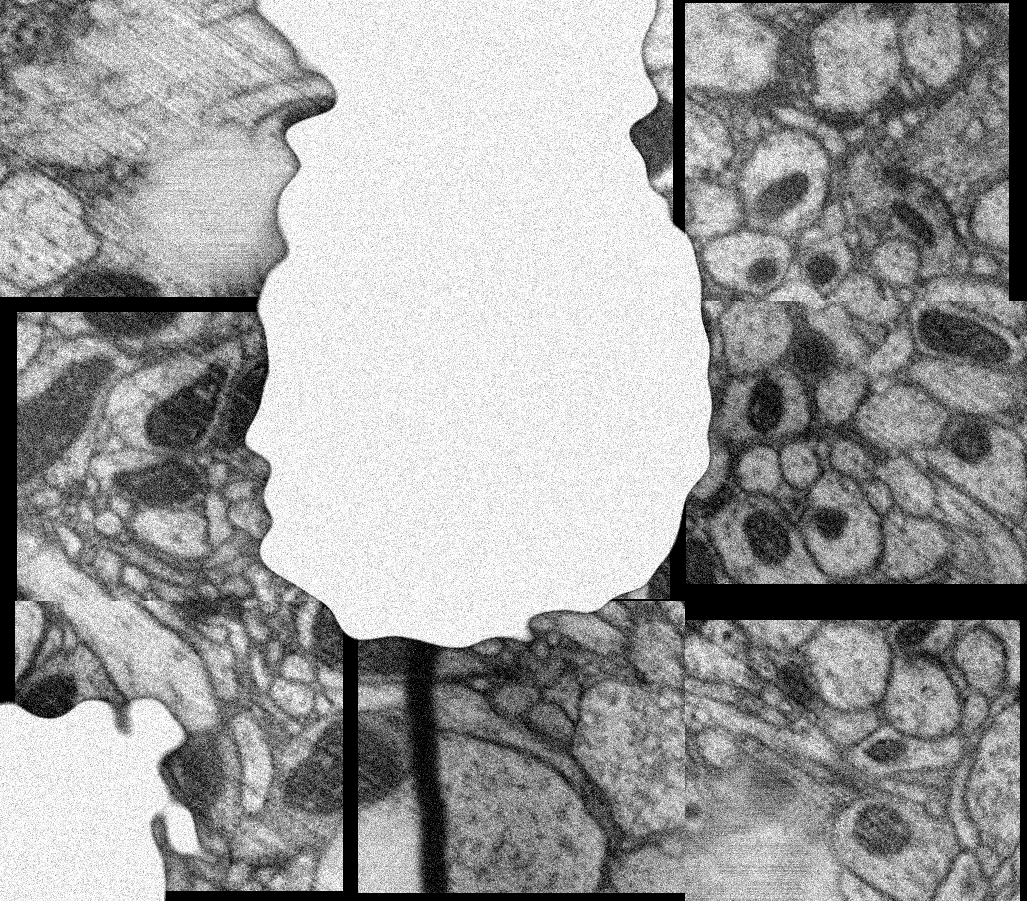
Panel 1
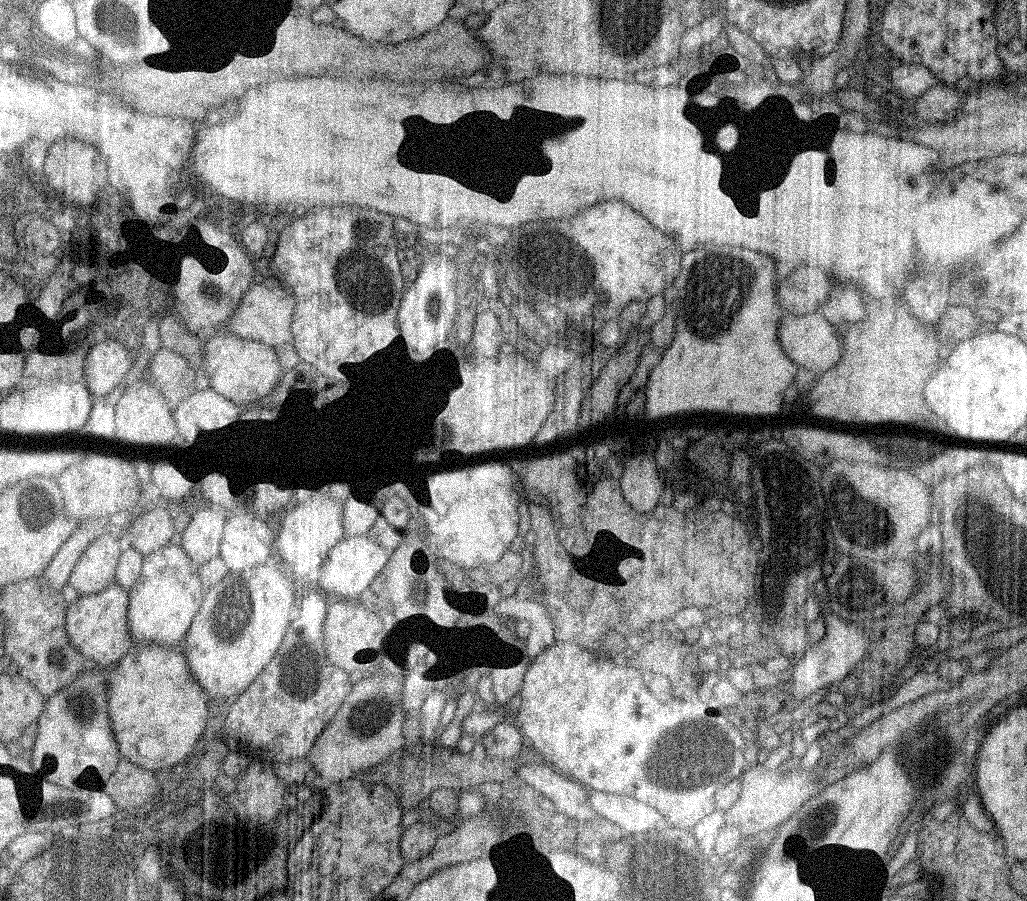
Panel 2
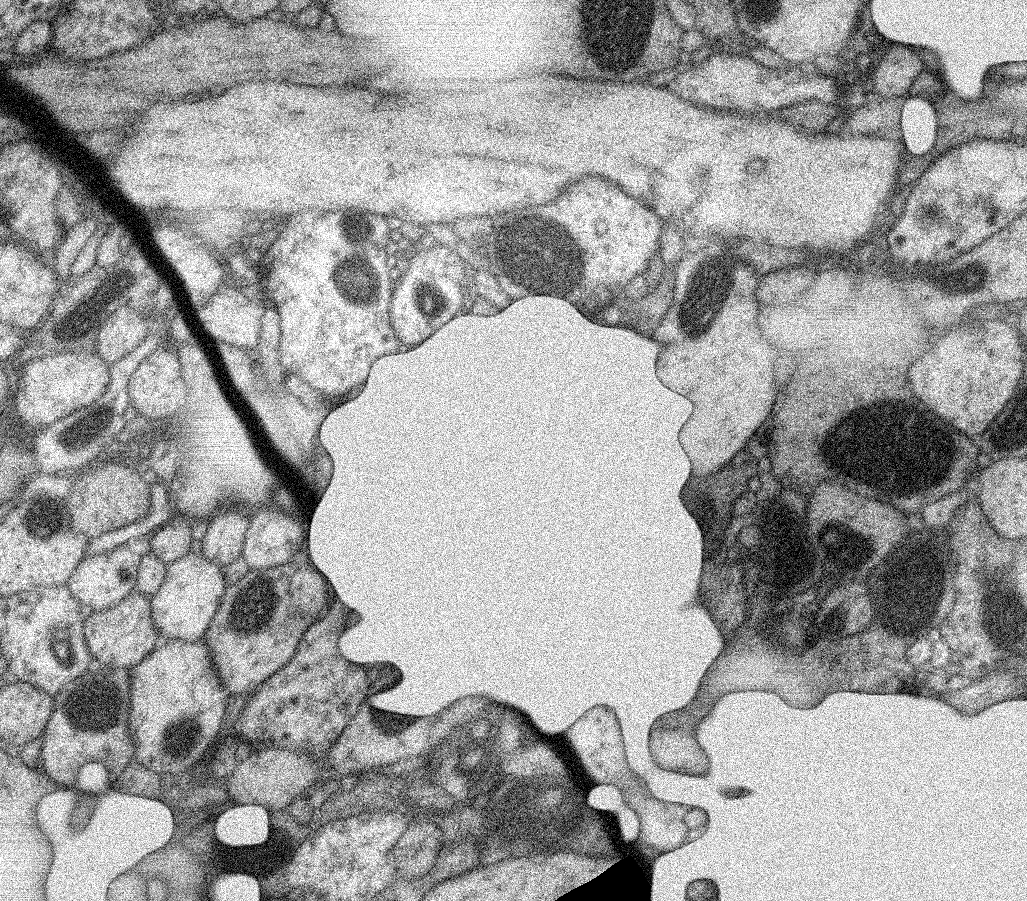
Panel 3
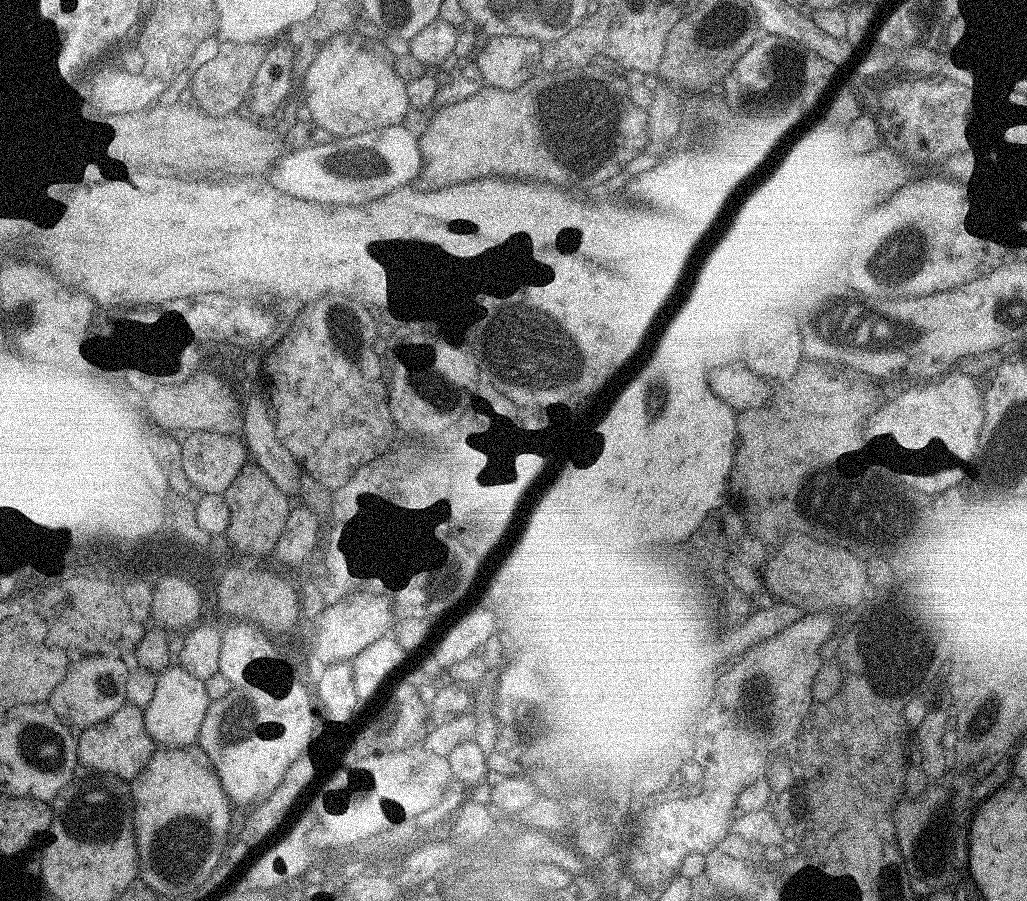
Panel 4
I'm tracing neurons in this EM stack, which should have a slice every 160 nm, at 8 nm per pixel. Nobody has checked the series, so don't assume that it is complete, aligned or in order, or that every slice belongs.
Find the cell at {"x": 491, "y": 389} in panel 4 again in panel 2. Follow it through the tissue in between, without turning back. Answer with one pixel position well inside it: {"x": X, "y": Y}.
{"x": 488, "y": 337}

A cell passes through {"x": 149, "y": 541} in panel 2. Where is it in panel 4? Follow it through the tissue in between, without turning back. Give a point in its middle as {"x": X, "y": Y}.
{"x": 154, "y": 653}

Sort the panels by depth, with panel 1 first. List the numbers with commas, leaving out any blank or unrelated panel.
1, 2, 3, 4

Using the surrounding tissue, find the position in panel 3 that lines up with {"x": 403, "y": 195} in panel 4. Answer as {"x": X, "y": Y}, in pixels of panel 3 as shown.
{"x": 423, "y": 105}

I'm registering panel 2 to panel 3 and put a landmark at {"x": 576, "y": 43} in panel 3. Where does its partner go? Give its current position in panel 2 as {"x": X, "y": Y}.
{"x": 580, "y": 48}

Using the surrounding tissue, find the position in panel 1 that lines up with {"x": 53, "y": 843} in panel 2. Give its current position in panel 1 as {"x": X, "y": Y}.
{"x": 927, "y": 786}

